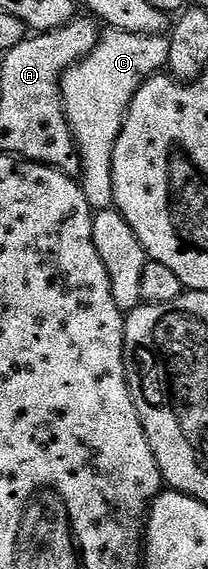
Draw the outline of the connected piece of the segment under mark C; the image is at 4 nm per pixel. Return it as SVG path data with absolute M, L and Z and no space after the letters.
M108 28L101 33L100 40L94 49L81 62L74 63L60 82L60 91L64 97L64 111L80 153L84 195L92 205L93 211L113 209L114 148L118 144L118 136L122 132L124 118L128 115L128 105L134 100L138 88L142 88L142 84L148 78L167 67L169 56L170 44L164 34L135 34L134 32L122 32Z

